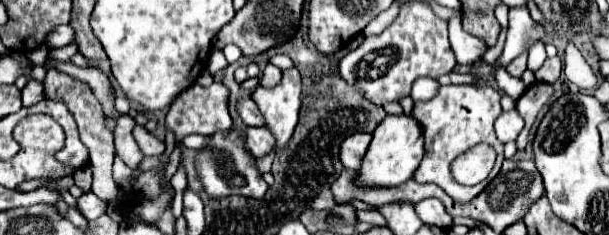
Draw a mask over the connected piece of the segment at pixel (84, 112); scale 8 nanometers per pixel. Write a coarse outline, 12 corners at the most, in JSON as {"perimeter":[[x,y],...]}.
{"perimeter":[[48,60],[44,94],[74,116],[90,150],[92,192],[112,202],[114,140],[86,82]]}

